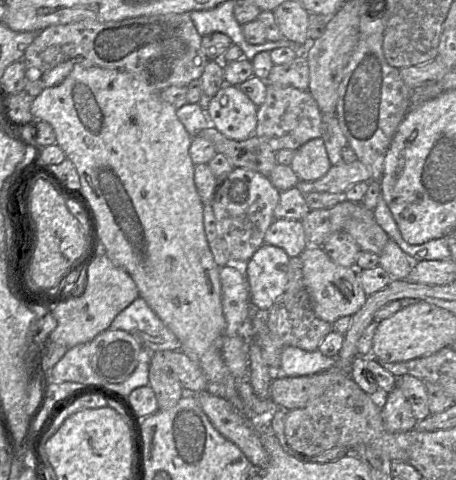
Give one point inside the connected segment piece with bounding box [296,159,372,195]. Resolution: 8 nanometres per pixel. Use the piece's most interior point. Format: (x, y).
(339, 178)

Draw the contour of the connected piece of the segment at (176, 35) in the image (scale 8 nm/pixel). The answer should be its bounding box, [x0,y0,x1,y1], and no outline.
[22,13,208,97]

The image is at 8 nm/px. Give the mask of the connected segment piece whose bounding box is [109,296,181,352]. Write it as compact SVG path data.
M140 296L115 317L109 329L128 332L150 352L181 350L179 339Z

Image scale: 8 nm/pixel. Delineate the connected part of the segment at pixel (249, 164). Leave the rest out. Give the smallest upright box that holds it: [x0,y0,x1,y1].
[198,125,277,177]

